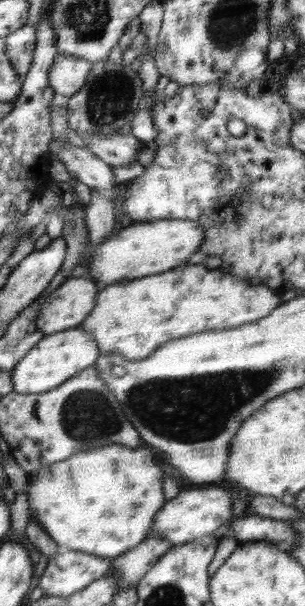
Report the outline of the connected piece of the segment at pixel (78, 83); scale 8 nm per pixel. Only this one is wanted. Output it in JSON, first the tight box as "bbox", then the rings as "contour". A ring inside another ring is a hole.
{"bbox":[48,55,92,96],"contour":[[[59,55],[48,72],[50,87],[54,89],[54,94],[72,96],[84,86],[90,70],[92,70],[92,65],[89,60],[70,55]]]}

